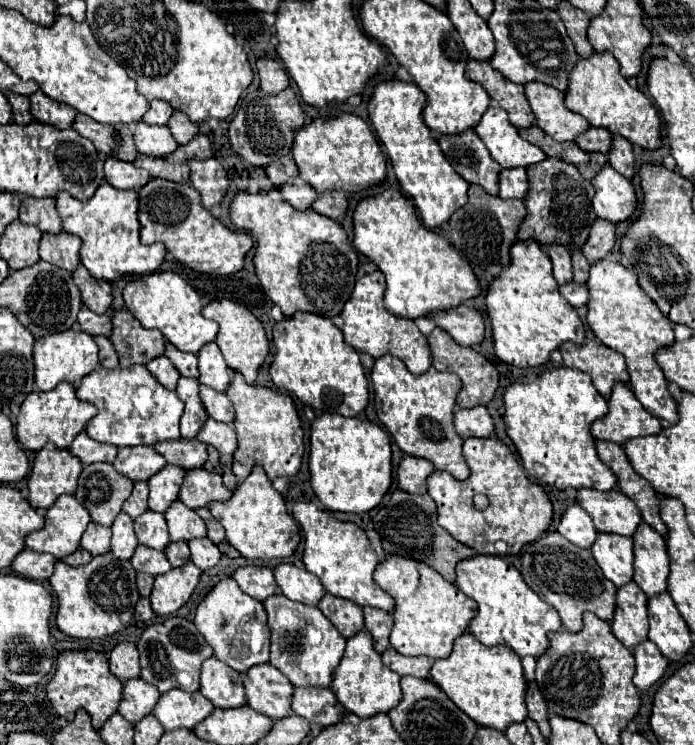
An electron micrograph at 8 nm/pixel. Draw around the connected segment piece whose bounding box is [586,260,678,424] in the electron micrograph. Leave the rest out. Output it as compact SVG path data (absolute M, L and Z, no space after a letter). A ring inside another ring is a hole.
M600 260L592 264L588 278L590 302L588 302L588 324L598 340L608 348L620 352L626 358L630 372L630 388L636 392L636 398L642 406L656 418L676 424L678 404L668 392L666 378L656 364L656 352L668 348L676 342L672 322L656 308L654 300L640 288L638 276L634 270L624 268L620 262Z

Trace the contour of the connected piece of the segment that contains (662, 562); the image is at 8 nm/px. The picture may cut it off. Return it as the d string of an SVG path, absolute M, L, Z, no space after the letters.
M642 522L634 534L634 556L634 582L644 590L644 594L656 596L666 592L670 560L664 536Z

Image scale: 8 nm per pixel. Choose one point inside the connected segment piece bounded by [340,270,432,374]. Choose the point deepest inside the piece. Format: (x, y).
(368, 326)

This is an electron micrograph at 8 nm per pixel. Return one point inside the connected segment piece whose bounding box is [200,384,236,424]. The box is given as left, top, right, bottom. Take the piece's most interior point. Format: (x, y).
(219, 407)

